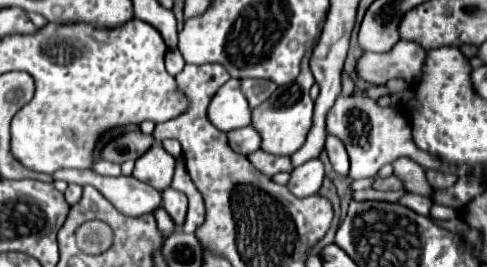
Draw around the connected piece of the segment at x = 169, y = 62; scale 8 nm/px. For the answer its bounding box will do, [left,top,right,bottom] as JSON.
[166,49,184,75]

